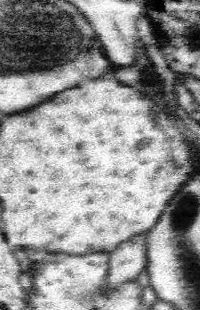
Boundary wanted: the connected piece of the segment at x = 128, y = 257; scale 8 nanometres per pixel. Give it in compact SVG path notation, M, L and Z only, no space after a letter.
M147 233L135 235L127 243L121 243L115 251L109 253L109 275L107 275L107 287L115 289L121 283L129 283L137 279L137 275L147 269Z

